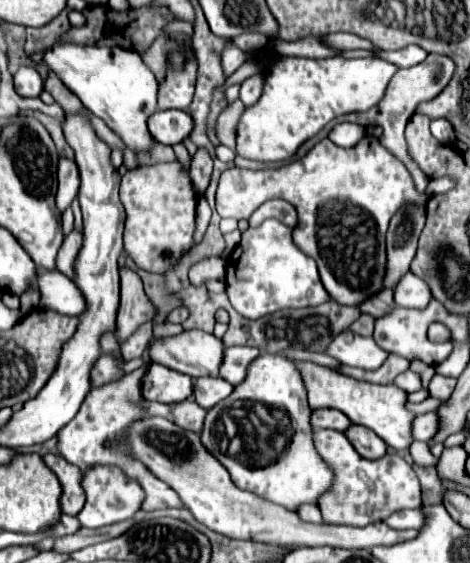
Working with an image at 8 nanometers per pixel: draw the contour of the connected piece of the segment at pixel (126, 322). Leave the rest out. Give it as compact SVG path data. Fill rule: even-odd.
M128 266L120 268L120 308L118 308L118 330L116 338L126 340L140 324L152 320L154 306L144 294L140 276Z

